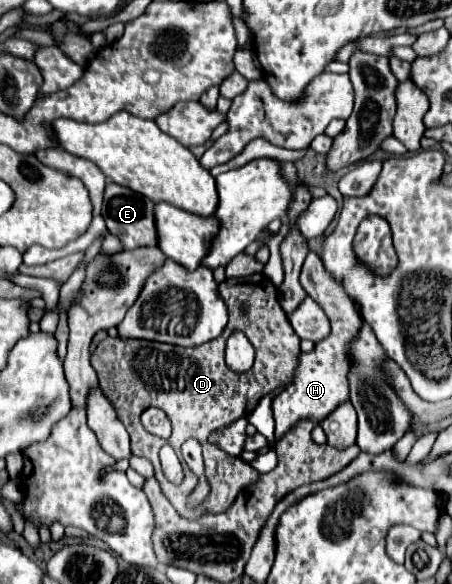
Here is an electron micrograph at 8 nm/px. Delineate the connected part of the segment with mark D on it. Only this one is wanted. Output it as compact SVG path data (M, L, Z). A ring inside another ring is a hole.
M263 273L225 279L223 283L219 283L219 293L229 309L229 323L221 337L213 341L187 349L167 343L121 341L119 337L107 337L97 345L97 349L91 355L91 365L97 371L99 387L105 393L105 397L113 403L117 417L121 419L131 437L131 453L147 457L153 463L155 479L159 481L165 497L183 517L199 517L201 513L225 511L237 497L241 485L249 485L249 481L255 481L259 477L259 473L253 473L253 469L249 469L247 463L231 459L227 453L211 445L207 439L215 429L221 429L233 423L235 419L249 415L263 395L271 393L281 385L289 385L293 369L297 367L297 353L301 351L299 337L293 333L287 315L279 305L279 293ZM243 303L249 305L245 313L239 311ZM235 329L243 331L255 347L255 363L245 373L237 373L225 365L225 341ZM149 407L163 409L173 425L171 445L175 447L185 471L185 479L179 485L169 483L161 471L159 449L165 441L157 435L151 435L141 425L141 413ZM187 439L197 439L201 443L205 479L211 487L205 501L193 509L187 505L187 497L197 487L199 477L187 467L187 463L181 457L181 445Z

